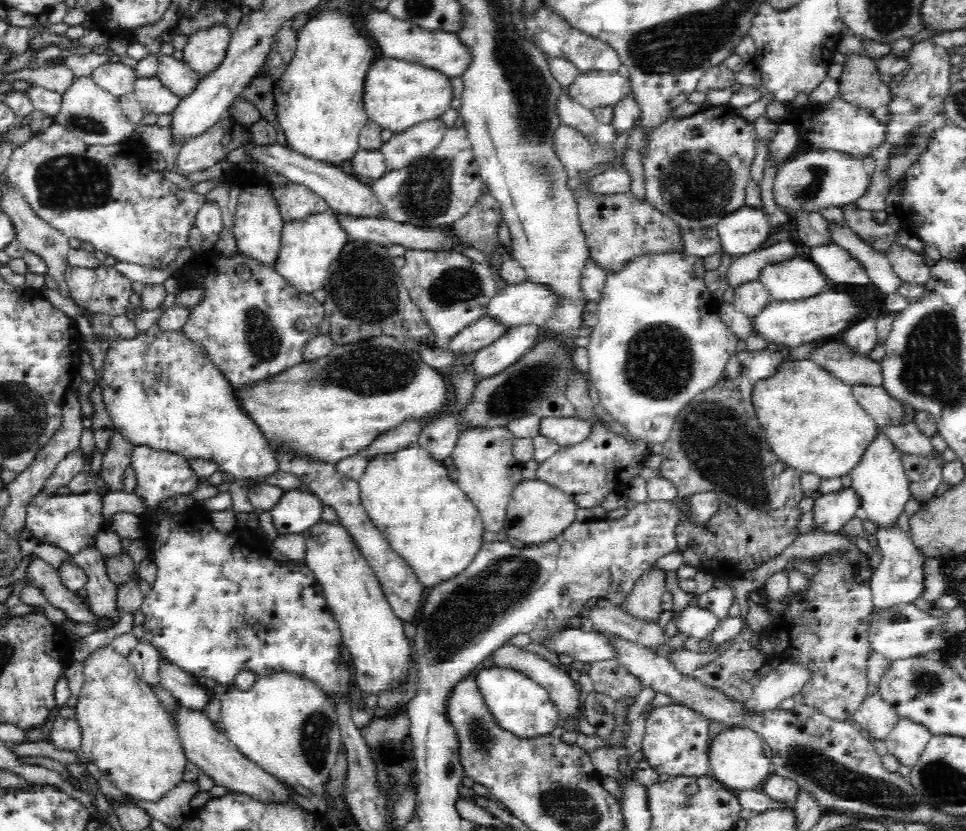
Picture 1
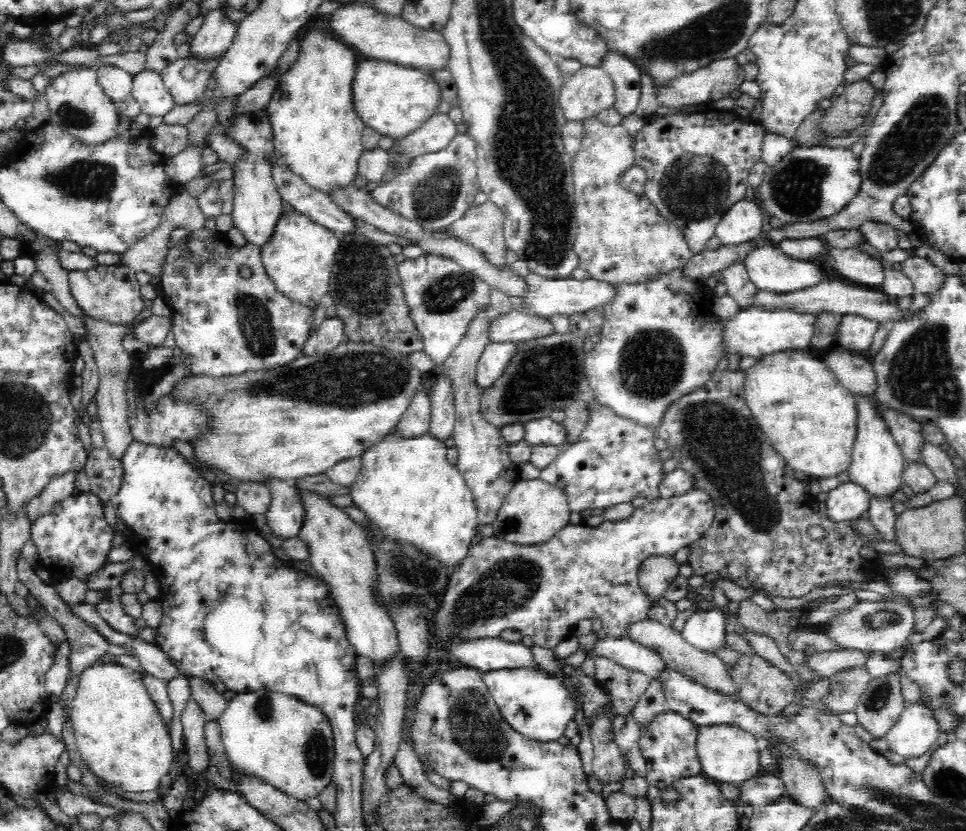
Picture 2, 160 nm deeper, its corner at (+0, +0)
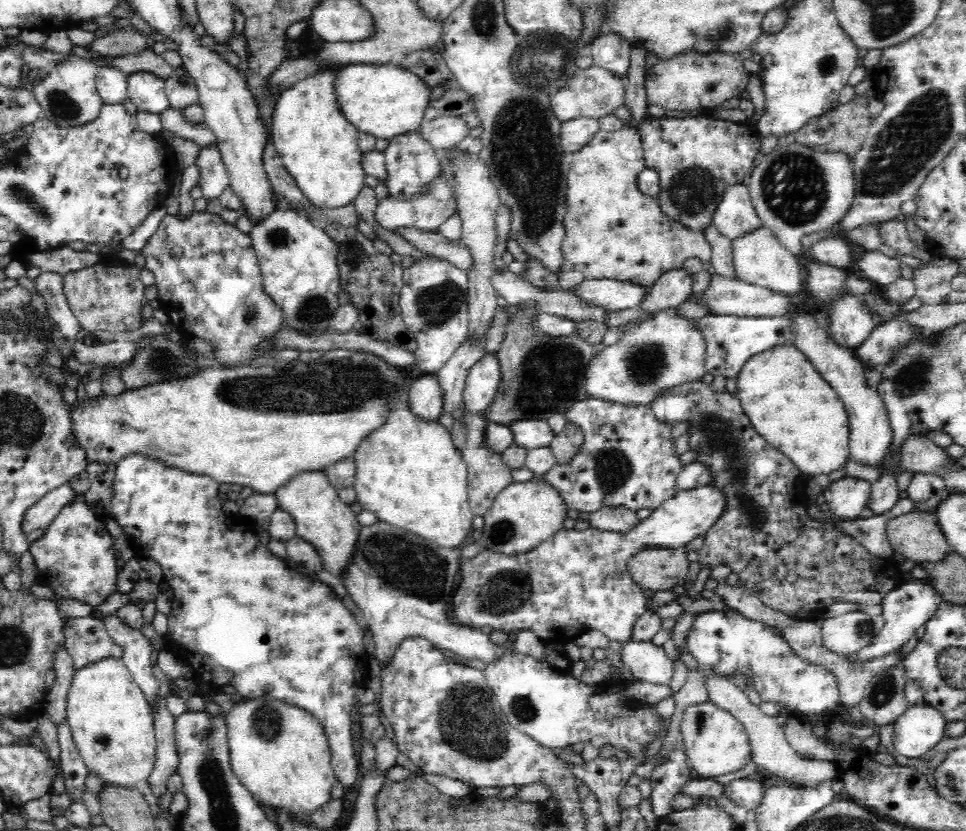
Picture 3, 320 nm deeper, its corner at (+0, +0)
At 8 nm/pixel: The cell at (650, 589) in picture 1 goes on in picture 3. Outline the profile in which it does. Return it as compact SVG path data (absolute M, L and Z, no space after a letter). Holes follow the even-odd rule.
M649 548L626 560L632 582L646 590L668 591L687 578L689 567L685 548Z

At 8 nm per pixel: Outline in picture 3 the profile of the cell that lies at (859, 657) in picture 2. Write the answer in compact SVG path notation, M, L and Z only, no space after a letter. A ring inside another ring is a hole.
M920 579L905 580L898 584L894 589L887 592L887 595L882 599L883 606L883 630L873 638L872 644L864 650L860 650L858 654L854 654L854 661L868 661L874 658L881 658L898 650L906 643L912 640L916 635L916 631L926 625L926 622L936 614L936 610L943 601L941 594L934 590L930 582L925 582Z

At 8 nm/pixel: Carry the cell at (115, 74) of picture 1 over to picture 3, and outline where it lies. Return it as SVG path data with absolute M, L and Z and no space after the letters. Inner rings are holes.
M100 66L95 85L102 104L120 104L127 98L127 74L113 66Z

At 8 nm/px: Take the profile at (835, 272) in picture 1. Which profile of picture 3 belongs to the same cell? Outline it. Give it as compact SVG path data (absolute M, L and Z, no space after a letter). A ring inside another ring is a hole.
M865 251L855 264L858 264L857 268L862 272L862 277L866 276L866 279L875 285L888 287L903 278L900 256L889 257L880 251Z

